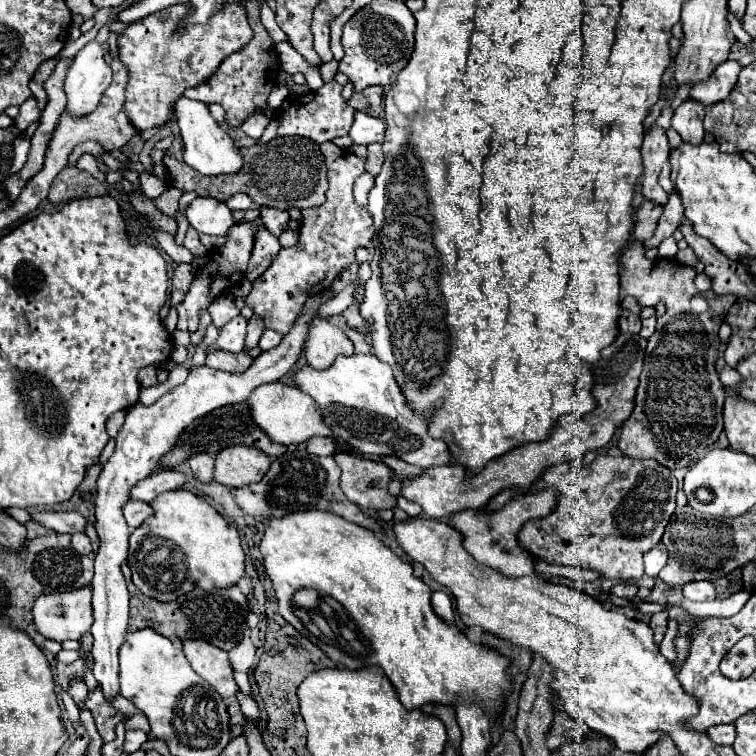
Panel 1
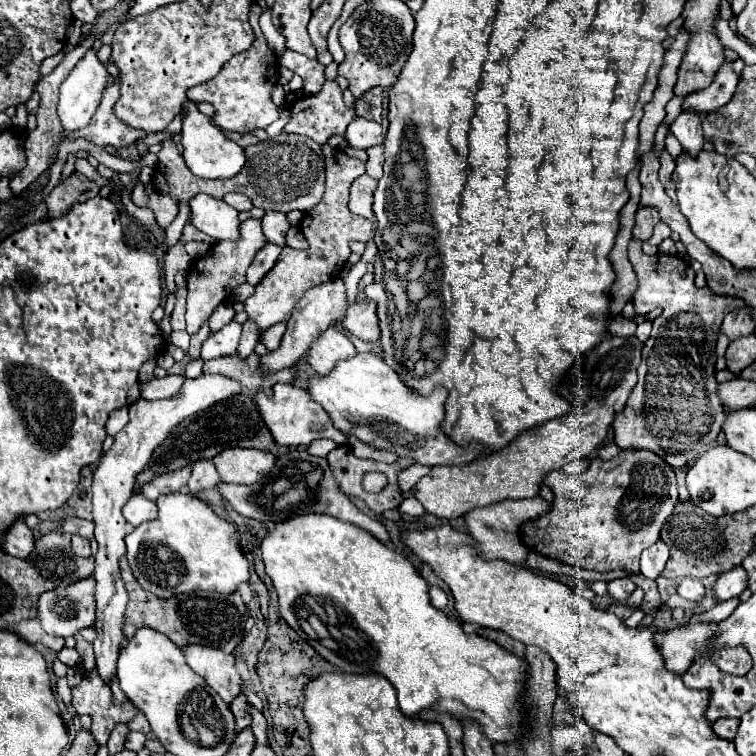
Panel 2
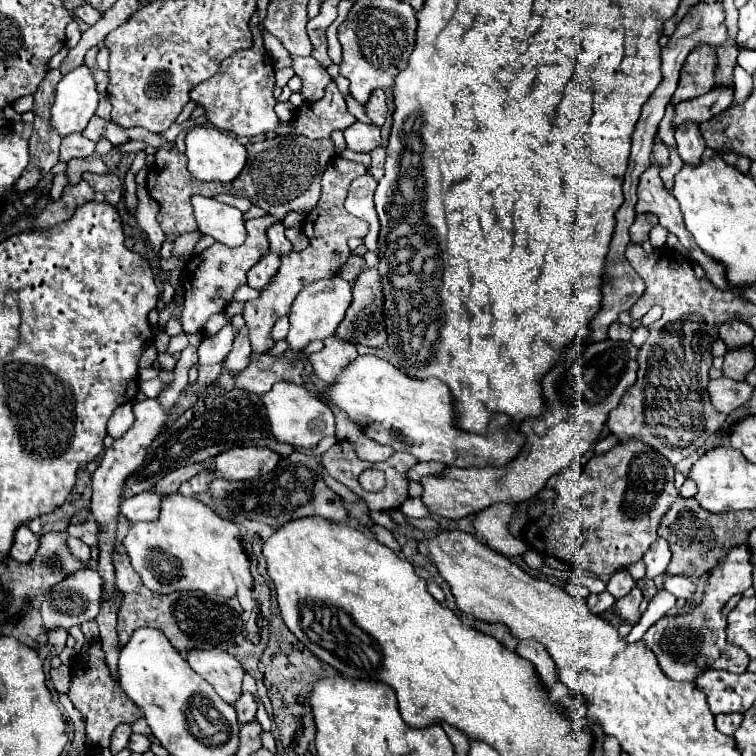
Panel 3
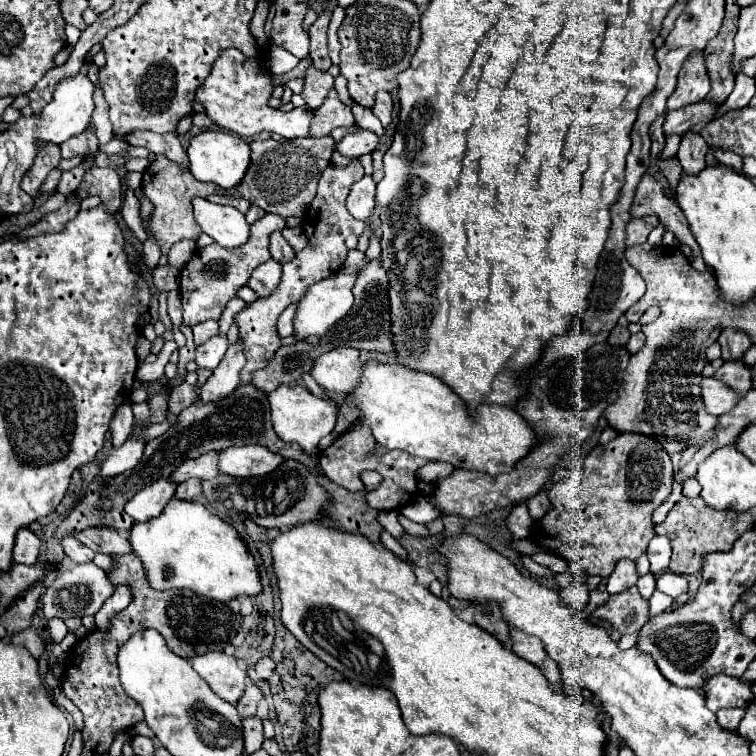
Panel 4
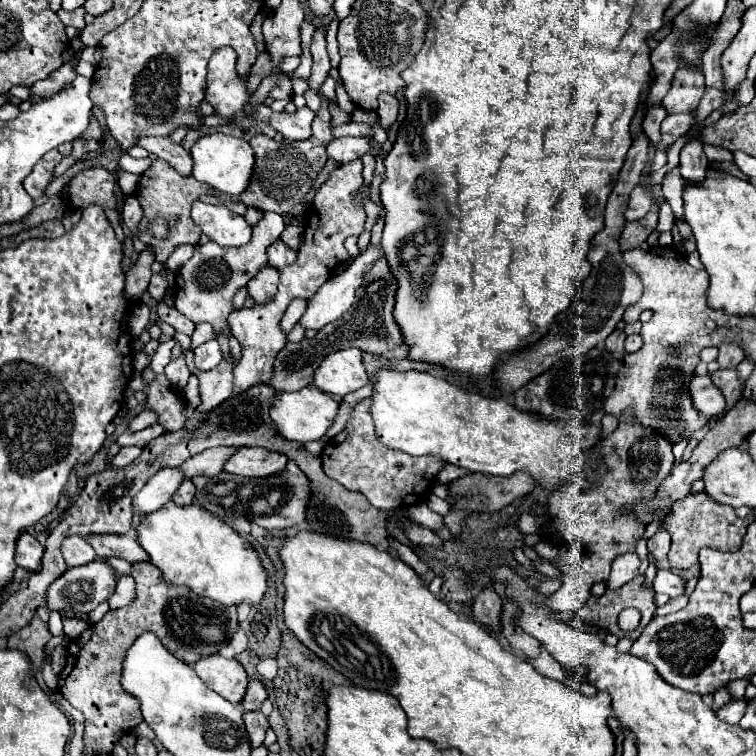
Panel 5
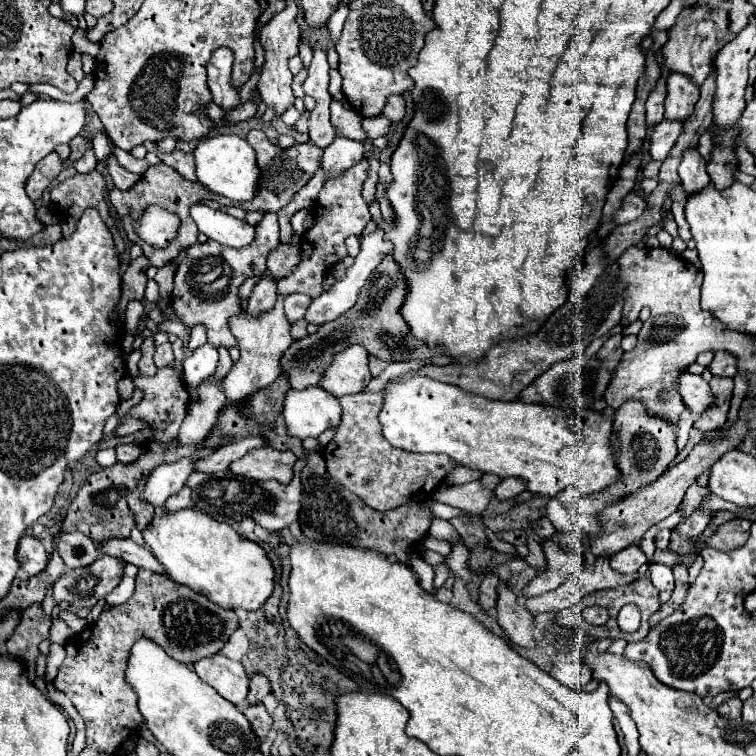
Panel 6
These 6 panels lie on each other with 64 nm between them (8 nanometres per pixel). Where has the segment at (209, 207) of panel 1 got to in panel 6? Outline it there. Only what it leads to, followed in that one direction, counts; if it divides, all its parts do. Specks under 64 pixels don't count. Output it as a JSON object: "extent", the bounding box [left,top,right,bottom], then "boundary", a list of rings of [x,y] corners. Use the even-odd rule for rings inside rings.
{"extent":[190,204,254,248],"boundary":[[[194,204],[190,208],[190,216],[194,218],[198,230],[210,240],[216,240],[218,244],[230,248],[244,248],[254,240],[254,226],[222,210],[208,208],[206,204]]]}

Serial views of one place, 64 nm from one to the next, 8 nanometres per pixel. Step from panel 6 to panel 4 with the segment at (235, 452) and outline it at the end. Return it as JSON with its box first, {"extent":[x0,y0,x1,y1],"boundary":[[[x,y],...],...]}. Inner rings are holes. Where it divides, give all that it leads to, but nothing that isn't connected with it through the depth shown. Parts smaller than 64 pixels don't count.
{"extent":[170,452,218,484],"boundary":[[[208,452],[196,460],[188,460],[184,462],[180,468],[176,468],[172,474],[170,474],[170,480],[174,484],[180,484],[188,478],[214,478],[218,476],[218,452]]]}

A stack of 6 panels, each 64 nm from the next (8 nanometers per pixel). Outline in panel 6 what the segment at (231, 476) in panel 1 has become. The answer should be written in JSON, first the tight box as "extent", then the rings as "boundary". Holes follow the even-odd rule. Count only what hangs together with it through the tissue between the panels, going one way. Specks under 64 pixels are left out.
{"extent":[230,446,296,484],"boundary":[[[266,446],[254,448],[254,452],[234,460],[234,464],[230,464],[230,472],[252,480],[278,480],[286,484],[292,478],[294,462],[296,456],[292,452],[280,452]]]}

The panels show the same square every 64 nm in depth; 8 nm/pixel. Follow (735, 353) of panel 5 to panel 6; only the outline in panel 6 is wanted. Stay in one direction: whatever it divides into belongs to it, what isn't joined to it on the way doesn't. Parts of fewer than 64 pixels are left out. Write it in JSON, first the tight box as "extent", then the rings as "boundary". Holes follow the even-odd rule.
{"extent":[708,350,738,376],"boundary":[[[720,350],[720,352],[714,354],[714,360],[708,368],[714,376],[734,376],[736,374],[736,362],[738,360],[736,360],[734,354],[730,354],[726,350]]]}

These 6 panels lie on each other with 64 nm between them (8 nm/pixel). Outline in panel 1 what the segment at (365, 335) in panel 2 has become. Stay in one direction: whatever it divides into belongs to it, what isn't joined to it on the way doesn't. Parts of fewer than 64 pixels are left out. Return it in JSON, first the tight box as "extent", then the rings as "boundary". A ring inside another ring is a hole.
{"extent":[342,302,368,334],"boundary":[[[352,302],[342,314],[344,314],[344,318],[348,320],[348,326],[352,326],[352,328],[356,328],[356,330],[360,330],[360,332],[366,334],[368,326],[366,326],[366,320],[360,316],[360,312],[358,312],[358,304],[356,304],[356,302]]]}

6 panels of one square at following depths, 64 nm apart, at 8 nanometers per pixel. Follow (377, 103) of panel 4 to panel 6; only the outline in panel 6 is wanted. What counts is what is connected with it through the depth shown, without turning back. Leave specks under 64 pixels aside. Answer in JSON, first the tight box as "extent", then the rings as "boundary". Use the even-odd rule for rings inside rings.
{"extent":[382,96,404,122],"boundary":[[[388,96],[386,106],[382,110],[382,116],[386,116],[390,122],[400,122],[404,118],[404,100],[402,100],[402,96]]]}

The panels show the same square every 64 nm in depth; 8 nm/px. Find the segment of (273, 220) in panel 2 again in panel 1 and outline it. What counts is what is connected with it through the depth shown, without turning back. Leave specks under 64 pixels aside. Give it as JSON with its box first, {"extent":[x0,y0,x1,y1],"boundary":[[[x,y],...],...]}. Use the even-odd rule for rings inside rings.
{"extent":[260,208,288,236],"boundary":[[[260,208],[260,218],[262,224],[274,234],[280,236],[286,228],[288,228],[288,212],[286,210],[278,210],[278,208]]]}

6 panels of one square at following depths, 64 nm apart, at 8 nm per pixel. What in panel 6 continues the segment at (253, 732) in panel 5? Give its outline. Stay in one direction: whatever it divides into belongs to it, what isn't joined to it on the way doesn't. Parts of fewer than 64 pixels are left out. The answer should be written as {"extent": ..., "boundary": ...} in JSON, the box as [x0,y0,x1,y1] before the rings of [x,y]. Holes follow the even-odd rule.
{"extent":[244,704,272,742],"boundary":[[[246,704],[246,706],[244,706],[244,714],[248,716],[248,720],[250,720],[252,728],[254,728],[254,734],[258,736],[258,742],[262,742],[262,740],[268,736],[270,728],[272,728],[272,718],[270,718],[270,714],[266,712],[266,708],[264,708],[262,704],[256,704],[256,706]]]}

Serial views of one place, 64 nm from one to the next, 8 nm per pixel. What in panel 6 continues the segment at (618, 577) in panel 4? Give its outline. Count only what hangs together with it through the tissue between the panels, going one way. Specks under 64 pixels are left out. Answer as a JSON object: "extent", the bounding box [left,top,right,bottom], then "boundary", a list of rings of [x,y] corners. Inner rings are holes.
{"extent":[610,546,646,574],"boundary":[[[628,546],[610,556],[612,570],[620,574],[636,574],[642,564],[646,564],[646,556],[638,546]]]}

